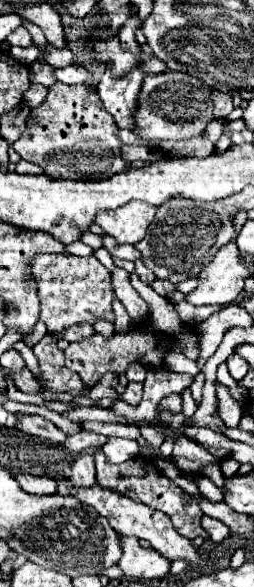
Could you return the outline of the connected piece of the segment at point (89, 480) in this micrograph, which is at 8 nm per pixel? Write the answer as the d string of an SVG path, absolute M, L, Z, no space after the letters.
M90 453L78 455L70 465L70 481L76 485L90 487L96 483L96 469L94 469L94 457Z

